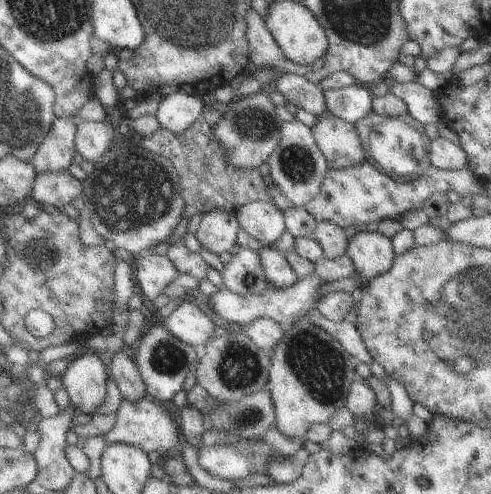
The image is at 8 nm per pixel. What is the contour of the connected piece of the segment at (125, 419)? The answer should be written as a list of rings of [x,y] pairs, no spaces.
[[[149,396],[138,401],[122,399],[116,412],[117,421],[114,428],[104,437],[107,444],[126,443],[139,446],[147,453],[154,450],[172,454],[179,450],[178,431],[179,426],[167,410],[160,407],[158,401]]]

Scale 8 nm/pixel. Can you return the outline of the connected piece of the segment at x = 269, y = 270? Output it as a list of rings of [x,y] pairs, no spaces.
[[[270,245],[263,246],[259,251],[266,278],[270,287],[278,289],[292,286],[299,278],[287,261],[287,254],[273,249]]]

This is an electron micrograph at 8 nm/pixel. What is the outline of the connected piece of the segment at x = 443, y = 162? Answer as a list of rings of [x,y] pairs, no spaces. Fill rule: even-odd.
[[[436,137],[428,148],[429,164],[447,171],[457,171],[467,166],[466,151],[457,143]]]

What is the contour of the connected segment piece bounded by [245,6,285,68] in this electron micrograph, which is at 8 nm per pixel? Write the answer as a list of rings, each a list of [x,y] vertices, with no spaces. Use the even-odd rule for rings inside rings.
[[[251,6],[246,11],[245,19],[248,25],[245,37],[249,40],[250,63],[260,68],[272,68],[278,63],[283,63],[283,52],[258,11]]]

